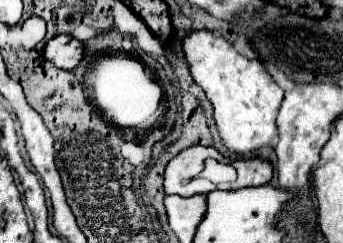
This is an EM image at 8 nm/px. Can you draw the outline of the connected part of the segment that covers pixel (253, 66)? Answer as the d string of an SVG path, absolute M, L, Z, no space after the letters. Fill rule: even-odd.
M207 29L189 31L181 45L193 81L205 91L215 107L215 123L225 147L237 155L245 155L259 147L275 145L275 117L283 101L283 89L273 81L263 63L243 57L229 41Z

